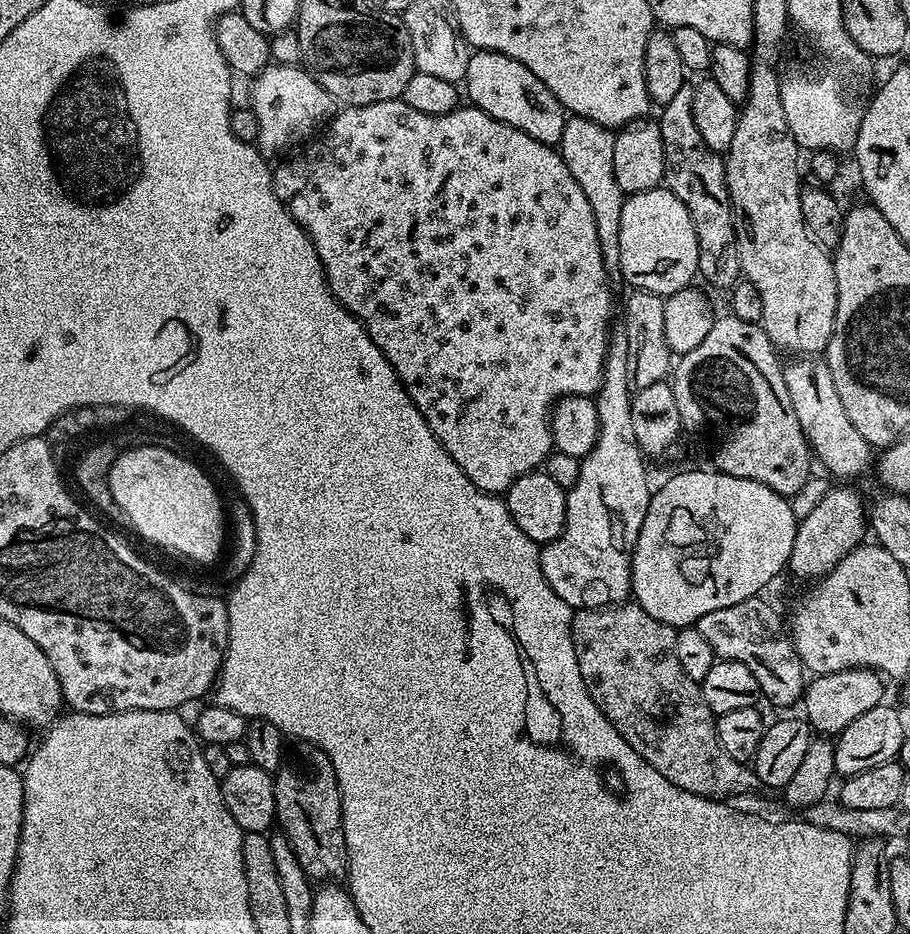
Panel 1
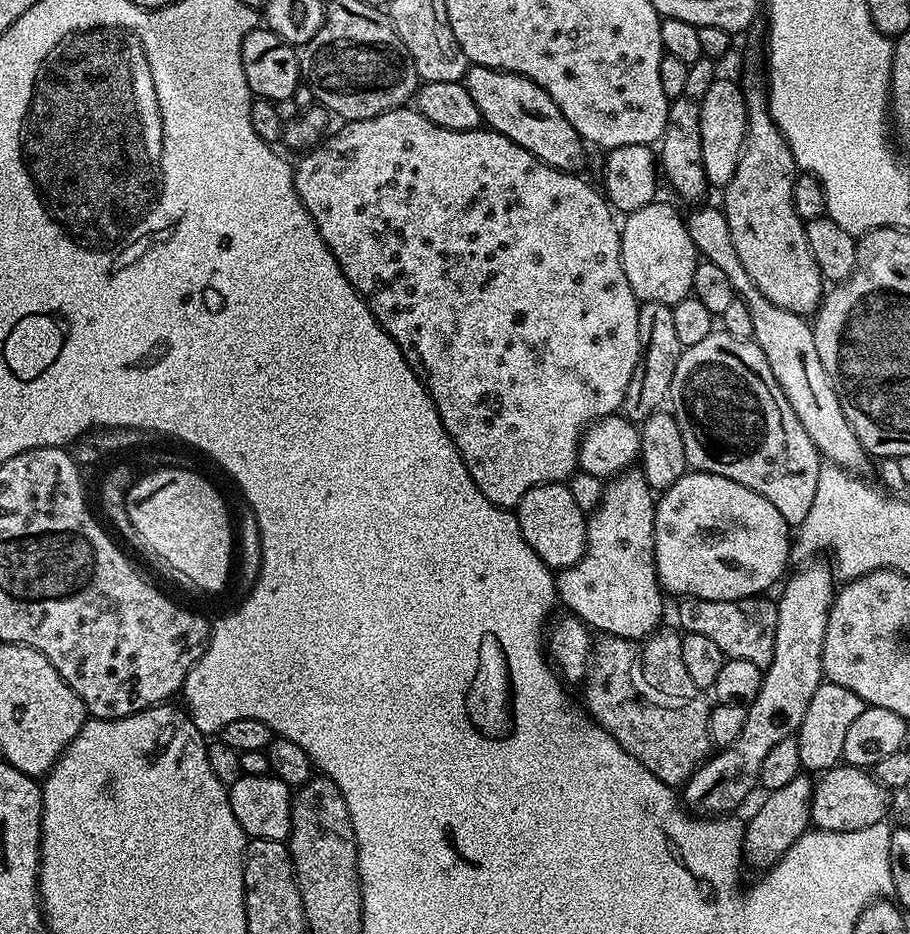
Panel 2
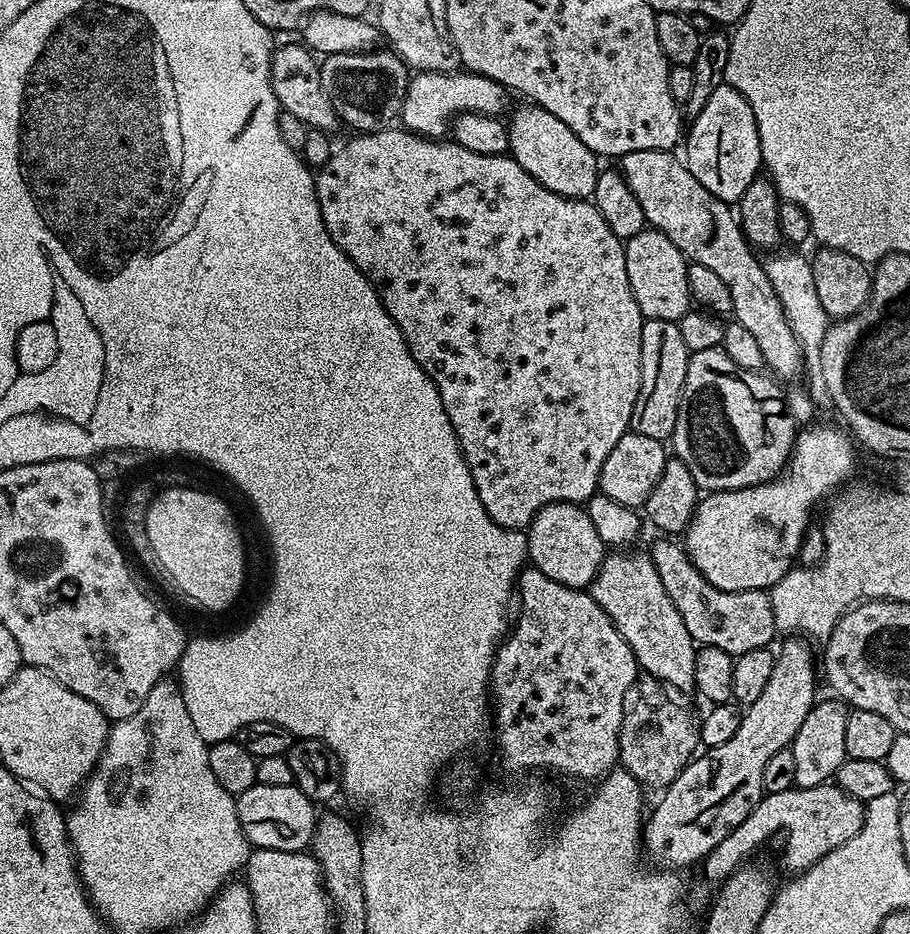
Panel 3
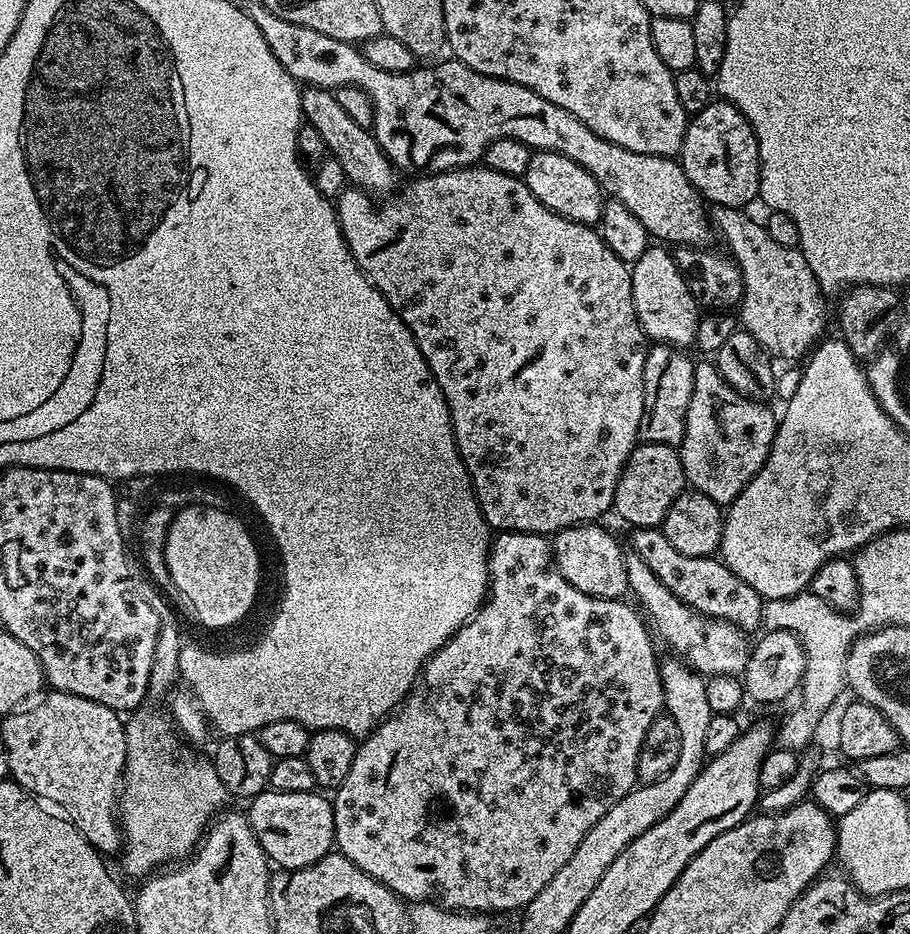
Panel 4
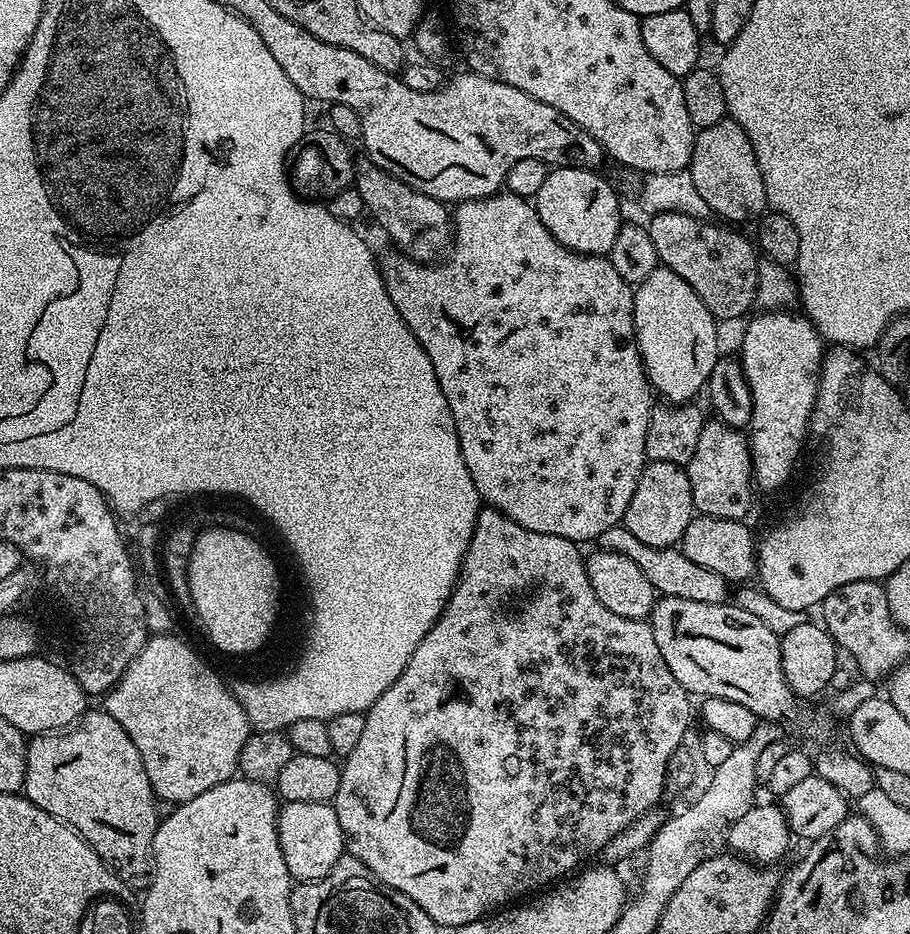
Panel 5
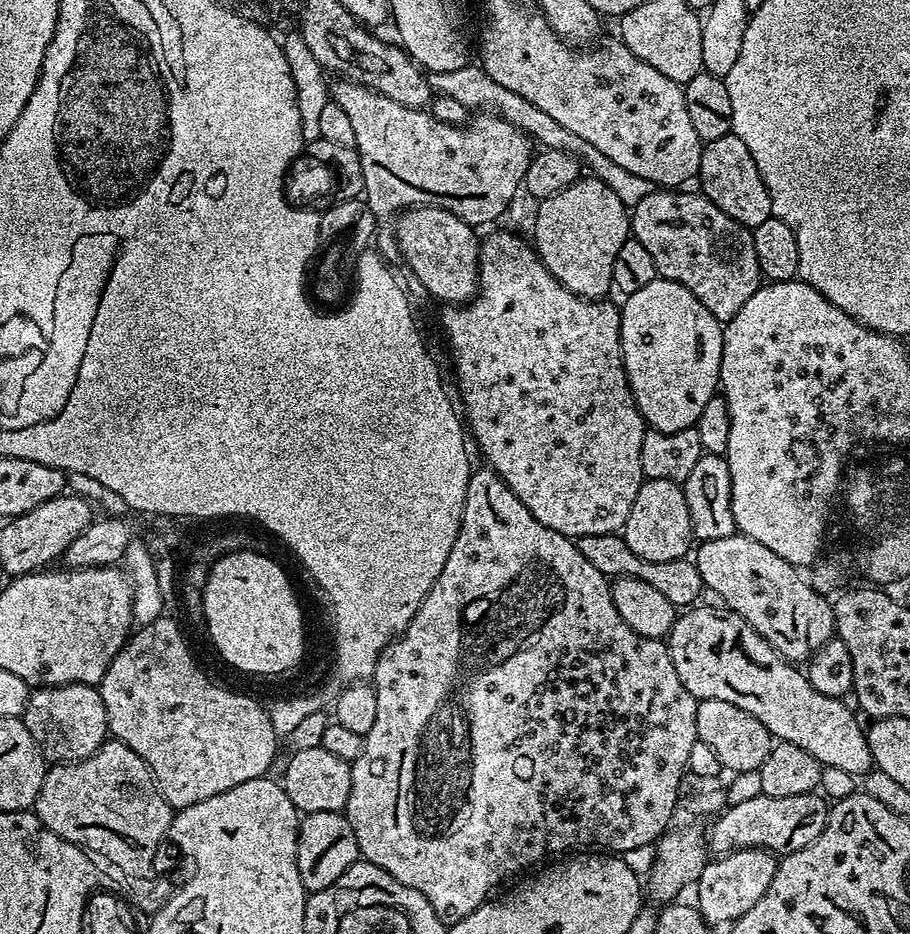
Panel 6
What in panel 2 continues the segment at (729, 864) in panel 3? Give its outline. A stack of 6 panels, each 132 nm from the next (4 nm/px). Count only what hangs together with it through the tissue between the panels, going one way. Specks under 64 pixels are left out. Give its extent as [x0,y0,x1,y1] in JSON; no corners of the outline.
[812,763,889,832]

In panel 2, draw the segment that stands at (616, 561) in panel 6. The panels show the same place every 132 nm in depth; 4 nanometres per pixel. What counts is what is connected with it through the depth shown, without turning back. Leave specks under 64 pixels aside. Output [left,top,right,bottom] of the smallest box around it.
[680,595,778,670]

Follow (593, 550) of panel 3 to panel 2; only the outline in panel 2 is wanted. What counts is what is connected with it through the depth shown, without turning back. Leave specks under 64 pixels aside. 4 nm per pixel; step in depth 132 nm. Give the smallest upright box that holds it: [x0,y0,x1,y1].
[514,483,586,569]

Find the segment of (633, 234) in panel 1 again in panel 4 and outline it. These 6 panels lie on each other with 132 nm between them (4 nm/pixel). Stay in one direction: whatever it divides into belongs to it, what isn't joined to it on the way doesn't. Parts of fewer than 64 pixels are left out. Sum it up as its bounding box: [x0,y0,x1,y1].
[630,246,702,346]

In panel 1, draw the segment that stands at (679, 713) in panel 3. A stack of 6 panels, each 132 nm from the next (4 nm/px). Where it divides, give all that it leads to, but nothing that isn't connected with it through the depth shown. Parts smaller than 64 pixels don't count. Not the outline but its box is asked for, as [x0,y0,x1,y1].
[572,602,761,801]

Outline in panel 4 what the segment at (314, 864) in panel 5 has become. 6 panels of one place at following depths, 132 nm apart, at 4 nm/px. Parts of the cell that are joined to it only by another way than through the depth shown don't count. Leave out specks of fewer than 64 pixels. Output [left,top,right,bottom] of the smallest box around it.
[247,790,336,869]

